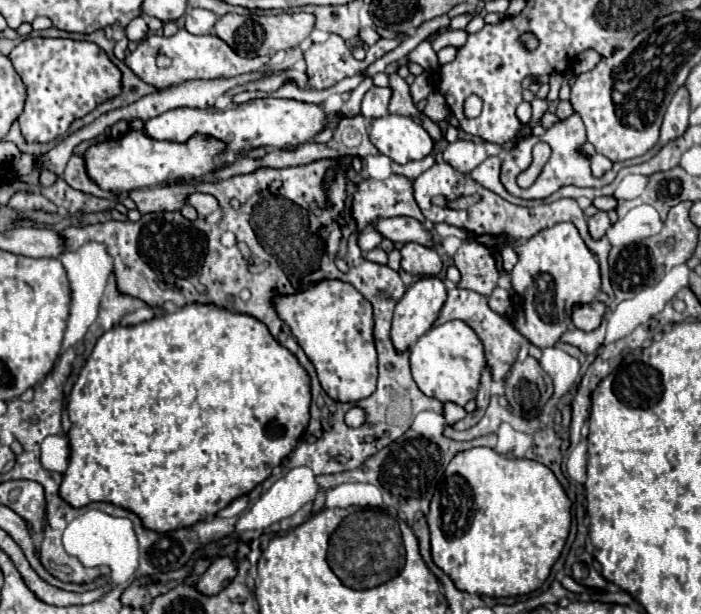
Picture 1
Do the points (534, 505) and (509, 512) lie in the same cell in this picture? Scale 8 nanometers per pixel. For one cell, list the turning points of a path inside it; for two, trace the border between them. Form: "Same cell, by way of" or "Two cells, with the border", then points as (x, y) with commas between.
Same cell, by way of (522, 509)

